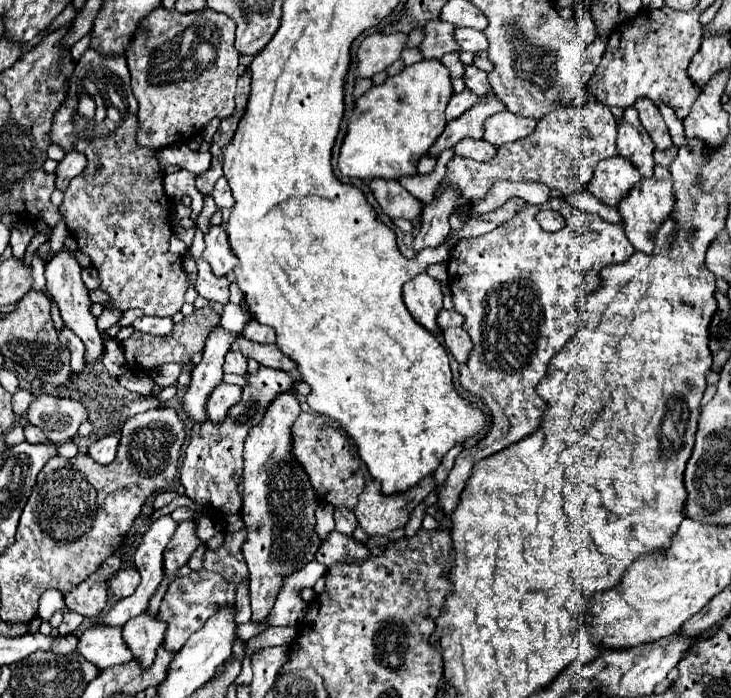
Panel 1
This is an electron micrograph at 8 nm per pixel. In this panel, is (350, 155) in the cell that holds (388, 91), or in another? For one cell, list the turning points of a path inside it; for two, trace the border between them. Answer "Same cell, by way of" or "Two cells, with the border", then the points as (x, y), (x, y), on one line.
Same cell, by way of (382, 110), (368, 119)

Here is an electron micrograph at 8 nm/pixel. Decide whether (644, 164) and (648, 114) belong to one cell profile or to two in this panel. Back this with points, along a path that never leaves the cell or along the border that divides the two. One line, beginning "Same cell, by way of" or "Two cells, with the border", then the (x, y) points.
Two cells, with the border (633, 106), (636, 108), (636, 113), (638, 113), (643, 128), (647, 130), (651, 140), (655, 143), (656, 149)

